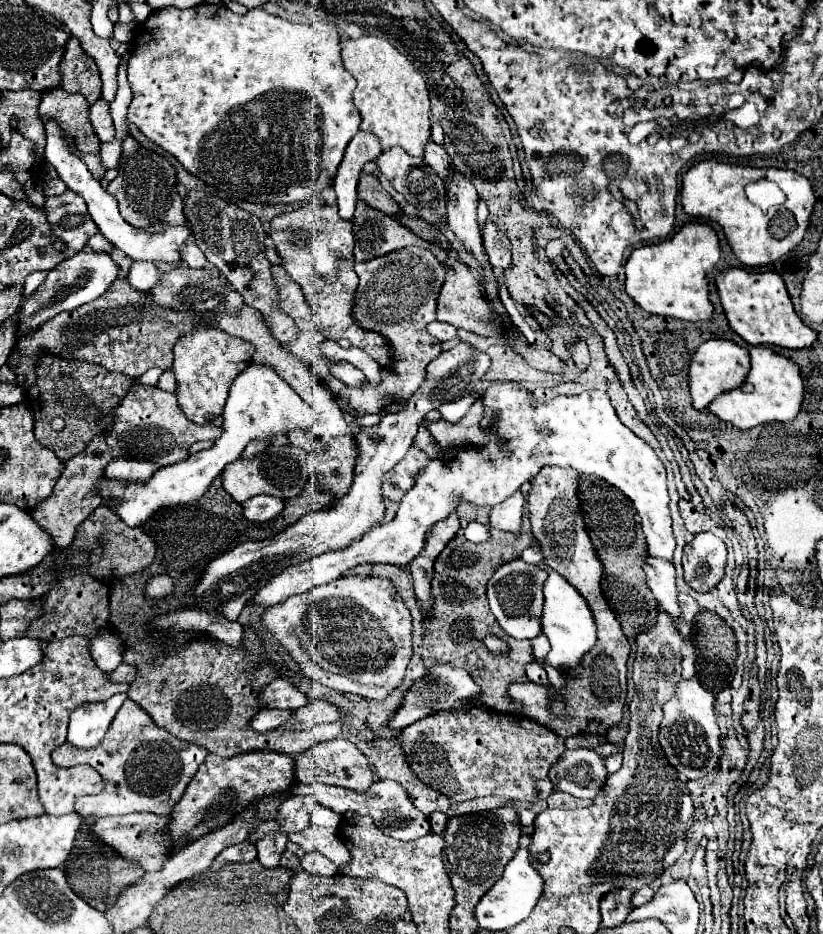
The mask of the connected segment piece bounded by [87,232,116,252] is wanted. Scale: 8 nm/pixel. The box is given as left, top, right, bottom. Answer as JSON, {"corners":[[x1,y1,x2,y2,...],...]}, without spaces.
{"corners":[[96,234,96,236,92,236,92,240,88,240,87,246,90,246,92,250,96,250,96,252,114,252,116,248,104,238,104,234]]}

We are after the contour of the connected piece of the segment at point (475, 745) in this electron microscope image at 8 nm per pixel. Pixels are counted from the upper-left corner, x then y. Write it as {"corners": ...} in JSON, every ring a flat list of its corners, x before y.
{"corners":[[460,704,458,708,432,712,404,728,400,740,404,742,404,754,416,776,420,776,420,780,424,780,430,788,436,788,456,802,482,796,502,796,506,800,524,802,546,800,554,792,554,782,548,778,550,768,566,750,564,738,556,736,548,726,536,724,520,714,500,714,476,704]]}

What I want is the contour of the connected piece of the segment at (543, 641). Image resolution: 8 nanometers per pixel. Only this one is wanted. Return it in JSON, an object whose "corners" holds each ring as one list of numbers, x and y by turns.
{"corners":[[540,634,540,636,536,636,536,638,532,640,532,646,534,646,534,654,536,654,536,660,538,660,540,664,544,664,544,656,550,652,550,644,548,644,548,638,546,638,544,634]]}

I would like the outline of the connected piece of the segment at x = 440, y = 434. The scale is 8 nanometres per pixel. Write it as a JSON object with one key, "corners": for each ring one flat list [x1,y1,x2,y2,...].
{"corners":[[476,400,476,404,468,410,468,414,460,422,450,424,446,420,436,420,436,422,428,422,426,428,440,448,462,446,462,444,480,446,490,440,488,432,482,430,480,424,482,416,484,416,484,404,482,400]]}

